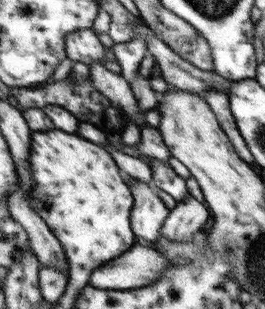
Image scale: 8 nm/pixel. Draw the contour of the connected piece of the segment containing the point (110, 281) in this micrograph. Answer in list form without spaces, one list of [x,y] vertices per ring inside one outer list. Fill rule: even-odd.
[[[135,245],[135,249],[129,249],[119,257],[119,261],[109,261],[107,265],[103,264],[97,268],[90,277],[90,284],[97,289],[104,290],[130,290],[145,287],[161,277],[170,261],[165,260],[158,251],[148,247]]]

